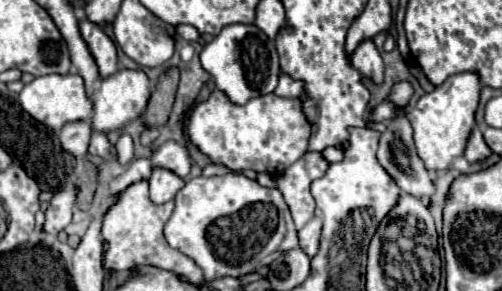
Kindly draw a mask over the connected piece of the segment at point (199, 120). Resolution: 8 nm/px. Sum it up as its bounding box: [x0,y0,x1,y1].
[187,90,309,176]

